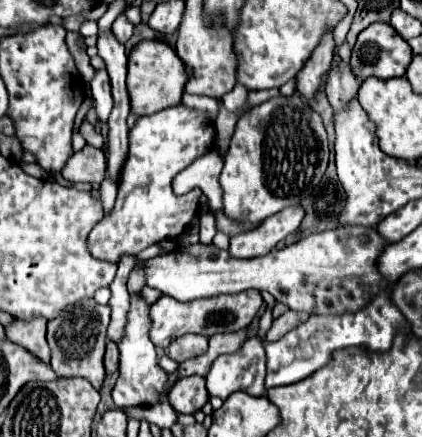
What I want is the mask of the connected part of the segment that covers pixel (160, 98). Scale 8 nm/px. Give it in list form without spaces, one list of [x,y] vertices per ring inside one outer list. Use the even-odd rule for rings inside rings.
[[[142,39],[128,53],[128,81],[126,81],[126,85],[128,85],[130,97],[132,97],[130,105],[136,115],[150,115],[150,113],[158,113],[160,109],[180,105],[186,83],[188,83],[186,65],[166,41]]]

